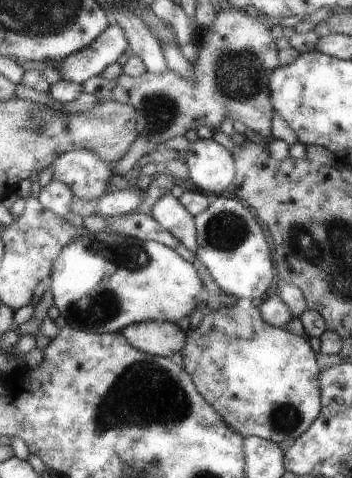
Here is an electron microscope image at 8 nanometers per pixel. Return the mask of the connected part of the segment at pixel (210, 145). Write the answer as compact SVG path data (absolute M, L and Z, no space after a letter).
M198 138L190 143L185 163L189 178L198 190L220 194L236 178L237 166L233 155L217 140Z

